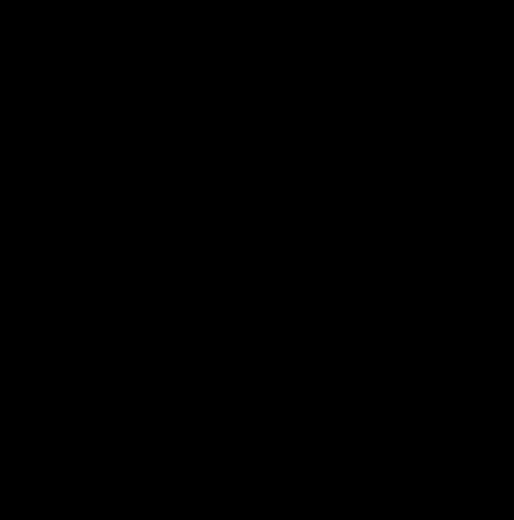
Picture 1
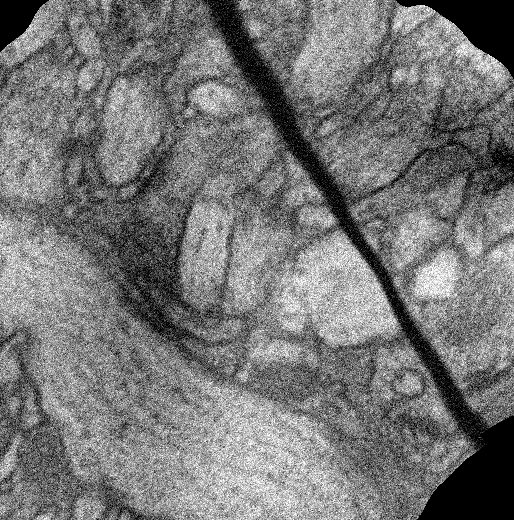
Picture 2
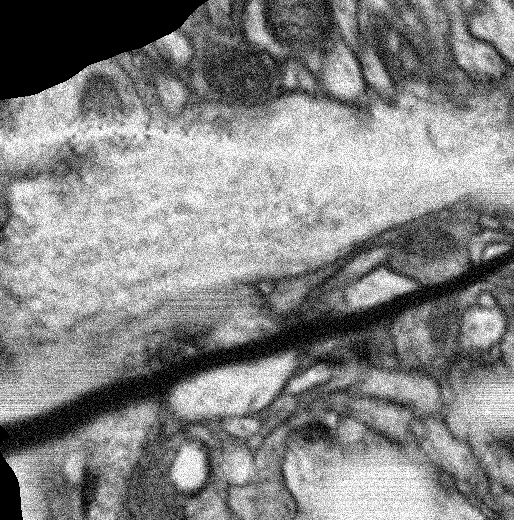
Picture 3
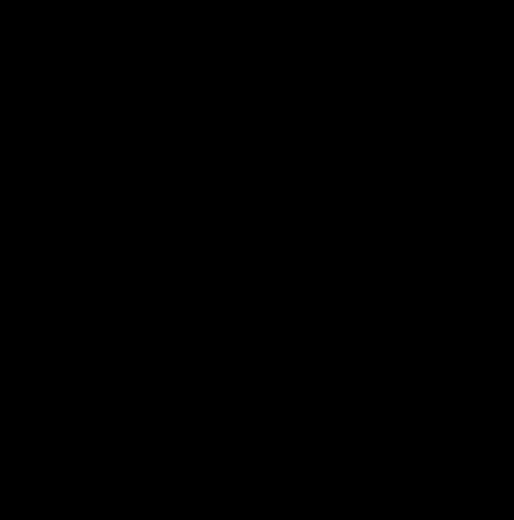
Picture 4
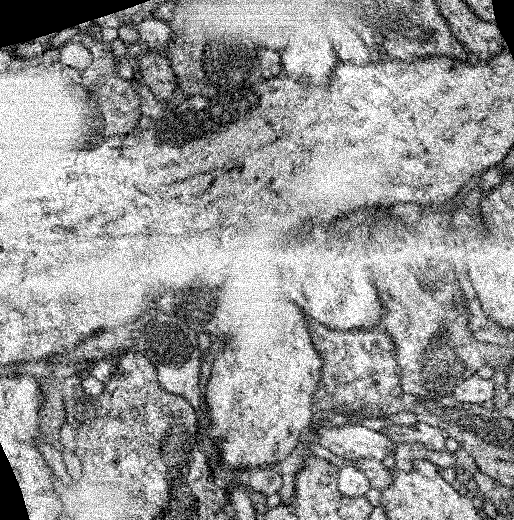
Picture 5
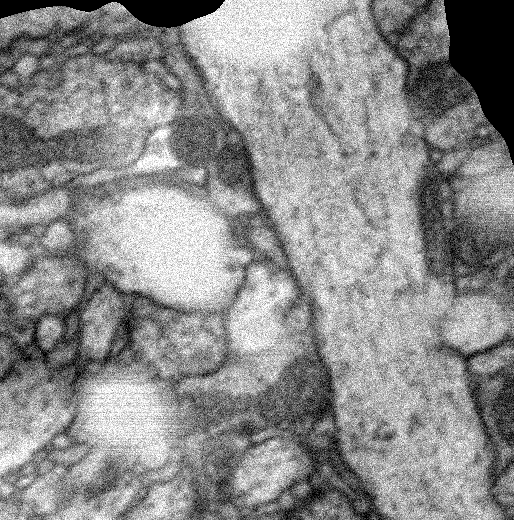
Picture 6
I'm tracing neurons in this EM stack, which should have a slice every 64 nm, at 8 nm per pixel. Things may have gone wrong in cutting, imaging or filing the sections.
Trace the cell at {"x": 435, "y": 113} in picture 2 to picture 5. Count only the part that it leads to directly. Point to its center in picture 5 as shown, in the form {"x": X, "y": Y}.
{"x": 322, "y": 511}

